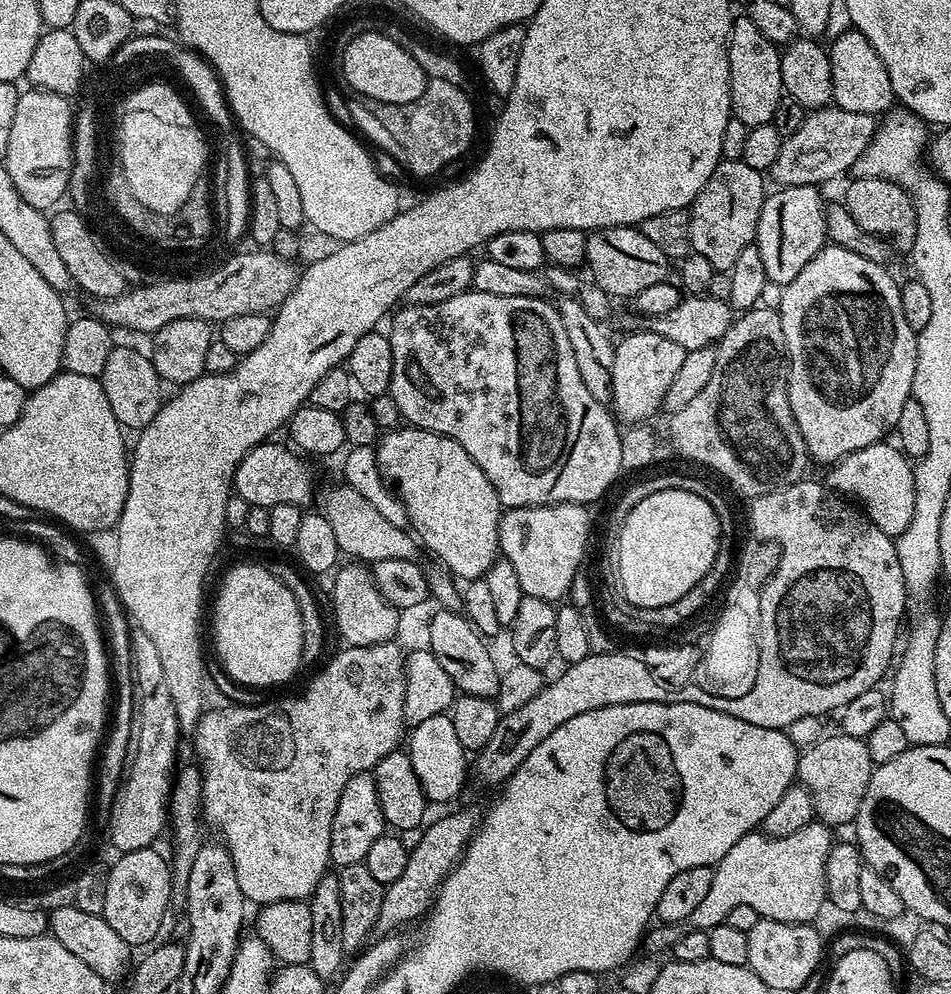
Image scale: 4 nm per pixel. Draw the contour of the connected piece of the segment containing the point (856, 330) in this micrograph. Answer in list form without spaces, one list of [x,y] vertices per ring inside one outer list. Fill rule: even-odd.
[[[829,243],[813,260],[806,262],[806,270],[794,278],[794,282],[783,285],[782,304],[778,309],[782,318],[782,334],[788,347],[788,397],[790,408],[794,410],[794,418],[798,422],[798,430],[808,447],[809,457],[823,466],[831,466],[854,450],[862,450],[871,444],[881,443],[884,436],[893,431],[902,415],[902,406],[912,396],[912,383],[918,350],[916,349],[917,332],[906,323],[902,314],[902,298],[898,280],[888,273],[889,269],[878,262],[870,262],[870,258],[862,258],[862,254],[854,254],[854,250],[843,248],[840,244]]]

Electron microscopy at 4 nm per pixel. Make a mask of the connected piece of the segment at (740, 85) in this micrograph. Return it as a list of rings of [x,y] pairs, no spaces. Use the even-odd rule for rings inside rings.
[[[740,14],[732,21],[732,32],[728,35],[728,57],[730,58],[730,98],[733,117],[746,122],[748,129],[772,123],[774,110],[778,110],[780,97],[785,95],[782,86],[781,49],[772,44],[747,14]]]

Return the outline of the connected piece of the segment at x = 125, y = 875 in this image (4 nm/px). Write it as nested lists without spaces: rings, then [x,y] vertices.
[[[150,847],[123,853],[120,861],[108,868],[103,918],[113,928],[114,934],[129,946],[151,945],[164,924],[164,915],[170,911],[172,869],[169,861],[165,857],[163,860],[156,851],[155,847]]]

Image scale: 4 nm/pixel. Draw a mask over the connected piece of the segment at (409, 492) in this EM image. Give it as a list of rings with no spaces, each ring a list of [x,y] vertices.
[[[411,426],[385,431],[374,451],[380,478],[404,503],[408,524],[419,543],[425,544],[453,577],[464,582],[483,578],[501,555],[502,505],[478,462],[448,436]]]

